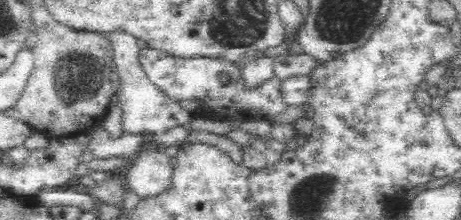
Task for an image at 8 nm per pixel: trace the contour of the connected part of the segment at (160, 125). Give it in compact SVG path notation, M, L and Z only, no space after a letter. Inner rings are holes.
M113 30L107 35L107 40L112 49L110 66L115 67L120 79L120 92L118 104L122 109L123 128L129 133L162 133L174 126L187 125L194 118L201 117L201 111L189 112L179 105L179 101L168 98L155 83L147 77L146 71L142 68L139 56L141 48L137 38L123 30Z

